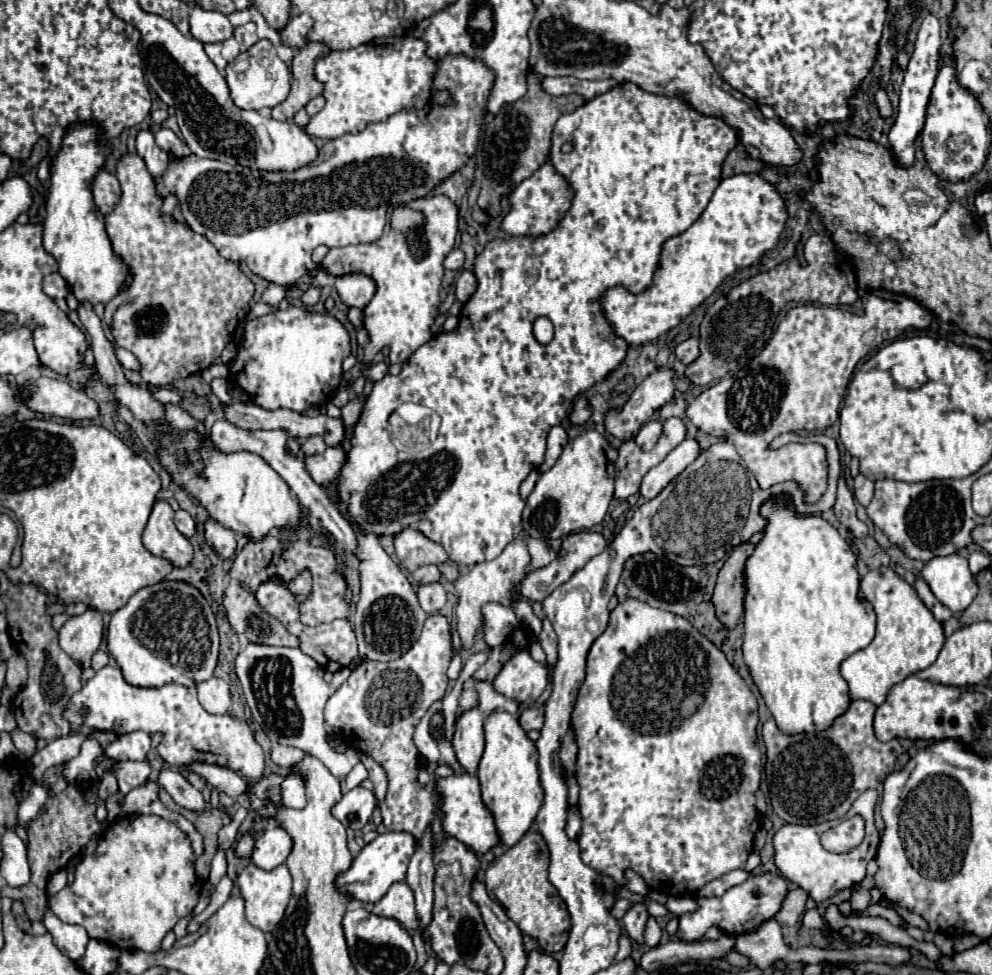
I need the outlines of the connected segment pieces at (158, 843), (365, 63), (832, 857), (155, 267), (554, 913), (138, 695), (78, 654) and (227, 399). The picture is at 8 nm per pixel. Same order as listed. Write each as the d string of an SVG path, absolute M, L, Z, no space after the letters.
M153 814L125 816L107 828L91 856L83 856L75 868L75 880L49 898L49 908L63 922L83 926L95 940L109 942L121 950L161 952L165 934L179 922L179 918L193 912L199 900L201 884L195 876L193 862L195 854L191 840L175 824Z
M397 36L397 38L375 38L367 44L361 44L357 48L349 50L331 50L327 56L319 58L315 64L315 78L323 82L323 96L325 96L325 108L315 114L305 132L309 136L317 136L323 140L339 138L343 134L357 134L361 132L369 122L381 122L387 120L391 114L399 110L417 110L423 108L431 96L431 78L437 72L437 63L433 58L425 54L427 44L421 38L415 36Z
M867 790L853 802L851 810L847 812L847 818L853 818L855 814L863 814L863 820L865 820L865 840L857 848L849 850L847 854L829 854L820 843L821 834L833 825L837 825L838 820L812 826L795 824L783 826L773 838L775 862L777 862L777 868L781 870L781 874L787 880L795 882L799 888L803 888L817 904L823 902L823 900L833 898L837 892L841 892L845 888L851 888L851 882L861 882L866 875L869 848L871 848L871 858L873 858L873 854L876 854L879 845L879 831L873 824L875 800L877 800L877 792L875 790Z
M121 156L117 162L115 176L121 184L121 200L113 208L113 212L105 216L105 226L113 250L129 264L131 282L115 300L107 304L119 308L111 318L105 316L105 322L109 324L115 336L115 344L133 352L139 360L141 380L147 386L161 388L171 384L173 380L181 380L209 368L221 356L223 348L233 340L239 322L249 312L249 302L253 298L255 286L239 270L239 264L219 256L217 248L207 238L159 214L163 200L157 196L153 176L147 172L147 166L143 164L141 156Z
M527 832L519 844L501 854L501 858L495 858L485 872L485 882L491 900L495 900L507 912L519 930L537 940L539 950L555 954L565 948L571 922L563 898L547 880L547 866L547 844L543 836Z
M103 666L81 686L79 692L71 696L63 710L63 718L71 726L115 732L117 736L133 730L143 730L147 734L162 733L164 737L157 750L171 766L179 766L183 762L209 762L231 768L247 780L263 776L263 750L255 742L251 728L229 714L209 714L199 704L197 690L193 686L185 688L179 684L167 684L163 688L137 688L125 682L117 666Z
M87 610L81 616L71 616L59 630L61 648L83 668L91 666L93 654L103 642L103 618L97 610Z
M215 378L213 382L211 382L211 390L213 390L213 394L219 398L219 400L223 400L223 404L231 404L231 396L229 396L229 392L227 392L227 382L223 380L223 378Z

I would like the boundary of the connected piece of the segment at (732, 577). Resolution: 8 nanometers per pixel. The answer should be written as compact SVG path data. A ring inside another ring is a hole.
M751 542L737 546L731 552L731 556L725 560L723 568L719 570L717 586L713 592L713 604L719 620L727 628L733 628L743 616L743 596L747 592L743 568L745 568L747 556L751 556L753 550L755 550L755 544Z

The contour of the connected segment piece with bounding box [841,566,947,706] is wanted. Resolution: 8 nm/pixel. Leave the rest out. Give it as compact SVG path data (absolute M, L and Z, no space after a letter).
M889 566L869 570L861 578L861 596L875 608L877 634L867 648L855 652L841 664L841 676L847 680L853 700L869 700L879 706L893 684L929 668L937 660L947 636L943 624L931 616L931 610L919 600L915 588Z

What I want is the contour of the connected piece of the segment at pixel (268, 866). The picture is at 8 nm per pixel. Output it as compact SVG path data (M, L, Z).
M269 826L257 840L251 854L251 862L261 870L273 870L287 860L291 852L291 838L279 826Z

